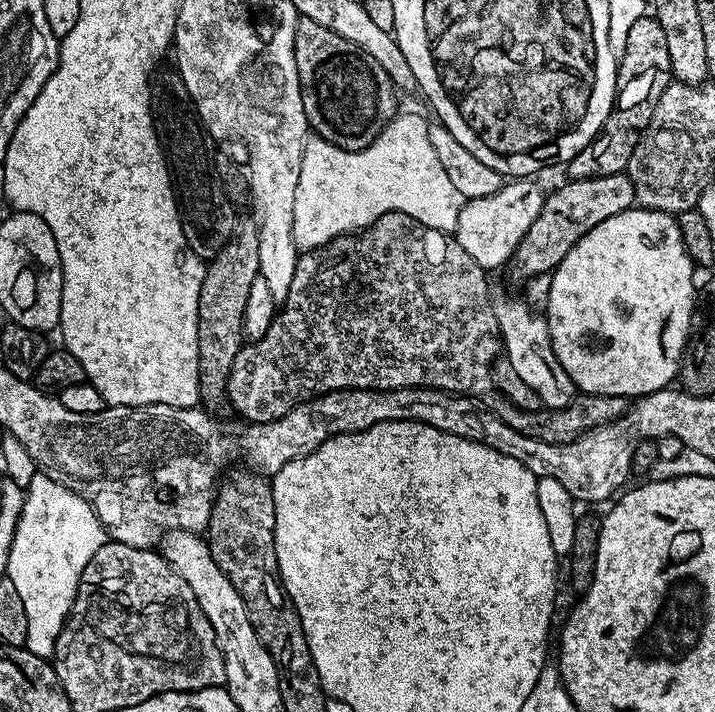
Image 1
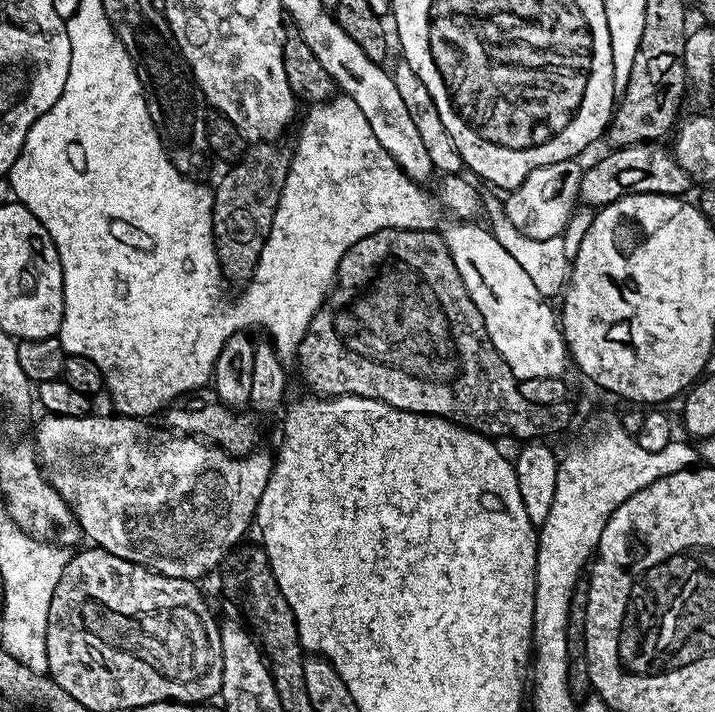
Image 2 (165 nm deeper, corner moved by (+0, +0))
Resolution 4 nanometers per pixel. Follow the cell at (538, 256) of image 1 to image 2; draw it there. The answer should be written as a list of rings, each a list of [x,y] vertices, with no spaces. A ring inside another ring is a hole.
[[[656,142],[631,144],[625,148],[612,148],[597,164],[585,167],[580,173],[580,200],[588,206],[613,204],[624,196],[632,194],[662,194],[683,197],[684,192],[694,188],[694,181],[676,160]]]

